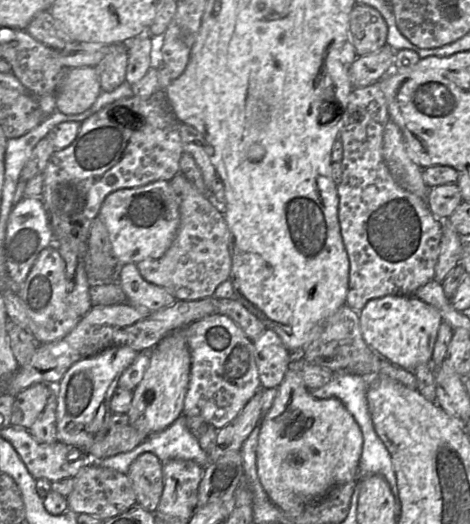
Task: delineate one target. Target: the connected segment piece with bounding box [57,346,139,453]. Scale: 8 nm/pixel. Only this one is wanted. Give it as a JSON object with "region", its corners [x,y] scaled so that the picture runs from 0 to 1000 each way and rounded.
{"region":[[[270,660],[223,666],[209,676],[157,693],[126,729],[121,756],[121,840],[162,851],[187,865],[204,830],[228,819],[238,790],[234,765],[251,740],[251,727],[264,706],[294,679],[294,672]]]}

